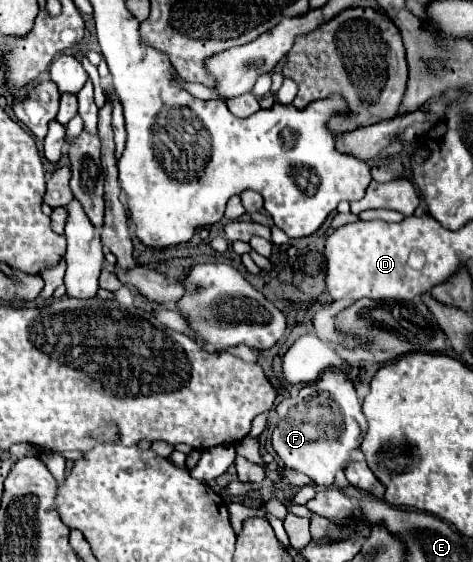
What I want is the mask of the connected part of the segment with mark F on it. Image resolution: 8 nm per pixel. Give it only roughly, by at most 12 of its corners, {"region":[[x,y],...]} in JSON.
{"region":[[345,373],[275,407],[285,469],[329,487],[367,421]]}

